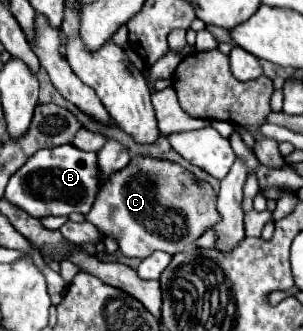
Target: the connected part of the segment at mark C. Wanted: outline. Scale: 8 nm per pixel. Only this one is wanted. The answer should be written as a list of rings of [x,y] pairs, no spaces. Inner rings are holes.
[[[135,157],[123,171],[113,173],[111,181],[99,187],[87,221],[105,235],[119,241],[119,249],[127,257],[145,259],[155,251],[169,255],[181,253],[219,221],[213,187],[199,183],[189,171],[171,161],[151,157]]]

